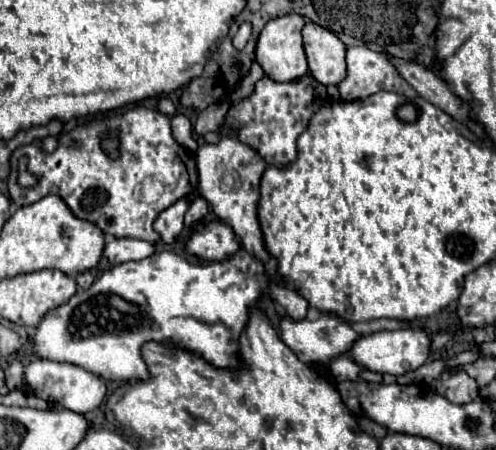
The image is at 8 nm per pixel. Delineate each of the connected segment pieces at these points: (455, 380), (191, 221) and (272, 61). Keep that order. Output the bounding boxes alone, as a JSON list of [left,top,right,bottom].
[[441,371,479,403],[185,197,207,227],[255,13,309,81]]

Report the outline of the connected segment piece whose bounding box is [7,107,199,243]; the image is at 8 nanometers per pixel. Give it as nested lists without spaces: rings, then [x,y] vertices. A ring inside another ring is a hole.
[[[135,107],[133,111],[125,111],[115,117],[95,119],[87,125],[81,125],[71,133],[61,135],[59,147],[51,155],[41,151],[39,141],[19,147],[11,157],[11,173],[7,179],[9,195],[19,207],[31,205],[41,197],[55,193],[79,219],[97,223],[103,233],[111,233],[115,237],[143,239],[149,243],[159,241],[159,233],[153,229],[159,213],[171,207],[175,201],[193,195],[197,183],[199,175],[195,153],[187,151],[175,141],[171,119],[167,115],[147,107]],[[115,129],[119,137],[119,157],[113,159],[103,151],[101,139],[105,133]],[[19,157],[27,157],[27,169],[41,177],[35,189],[21,189],[17,185]],[[153,179],[163,185],[163,193],[157,201],[151,201],[151,197],[147,197],[147,189]]]

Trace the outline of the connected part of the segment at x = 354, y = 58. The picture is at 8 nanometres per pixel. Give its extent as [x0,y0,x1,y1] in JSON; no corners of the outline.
[339,49,417,101]

